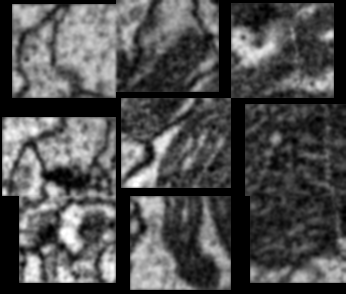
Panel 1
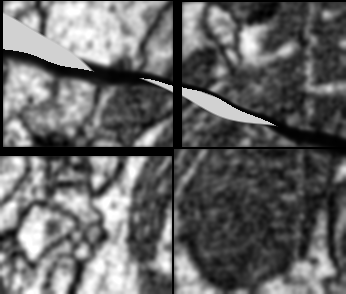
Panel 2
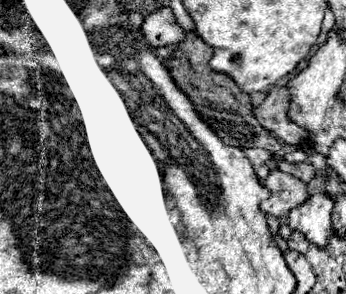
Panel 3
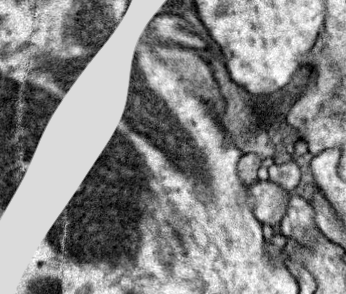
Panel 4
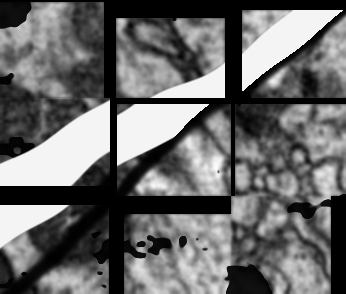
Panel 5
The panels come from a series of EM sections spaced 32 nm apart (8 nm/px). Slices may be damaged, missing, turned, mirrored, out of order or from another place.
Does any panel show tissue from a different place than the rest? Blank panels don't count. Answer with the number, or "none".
none

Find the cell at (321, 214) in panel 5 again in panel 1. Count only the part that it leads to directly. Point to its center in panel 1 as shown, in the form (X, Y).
(26, 188)

